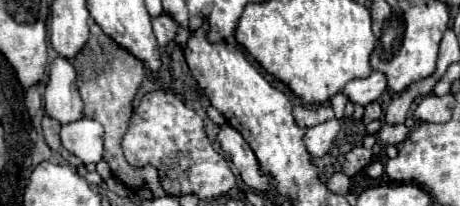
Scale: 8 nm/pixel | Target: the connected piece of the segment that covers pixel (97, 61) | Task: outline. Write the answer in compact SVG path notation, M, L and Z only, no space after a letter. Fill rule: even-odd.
M91 21L91 37L85 43L85 47L77 53L77 57L71 59L75 71L77 71L77 85L81 91L81 97L85 99L85 117L99 121L105 127L105 151L103 151L103 159L109 163L113 175L117 179L121 179L129 189L141 189L141 187L159 187L159 175L155 167L143 167L143 169L135 169L131 167L121 151L121 135L125 135L125 127L129 127L129 119L133 113L133 99L137 93L137 87L141 85L141 81L145 79L145 67L143 61L137 59L135 55L131 55L127 49L123 49L121 45L117 45L109 35L105 35L101 31L101 27L97 23Z

